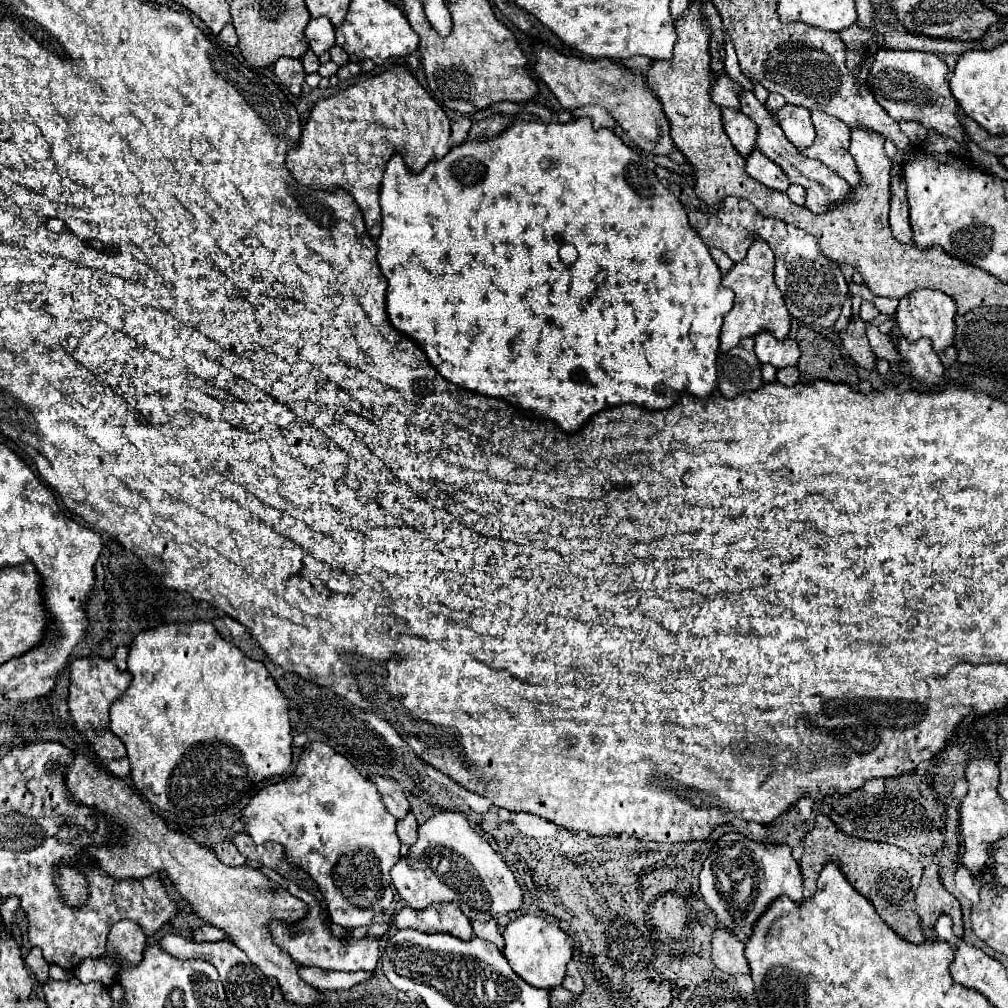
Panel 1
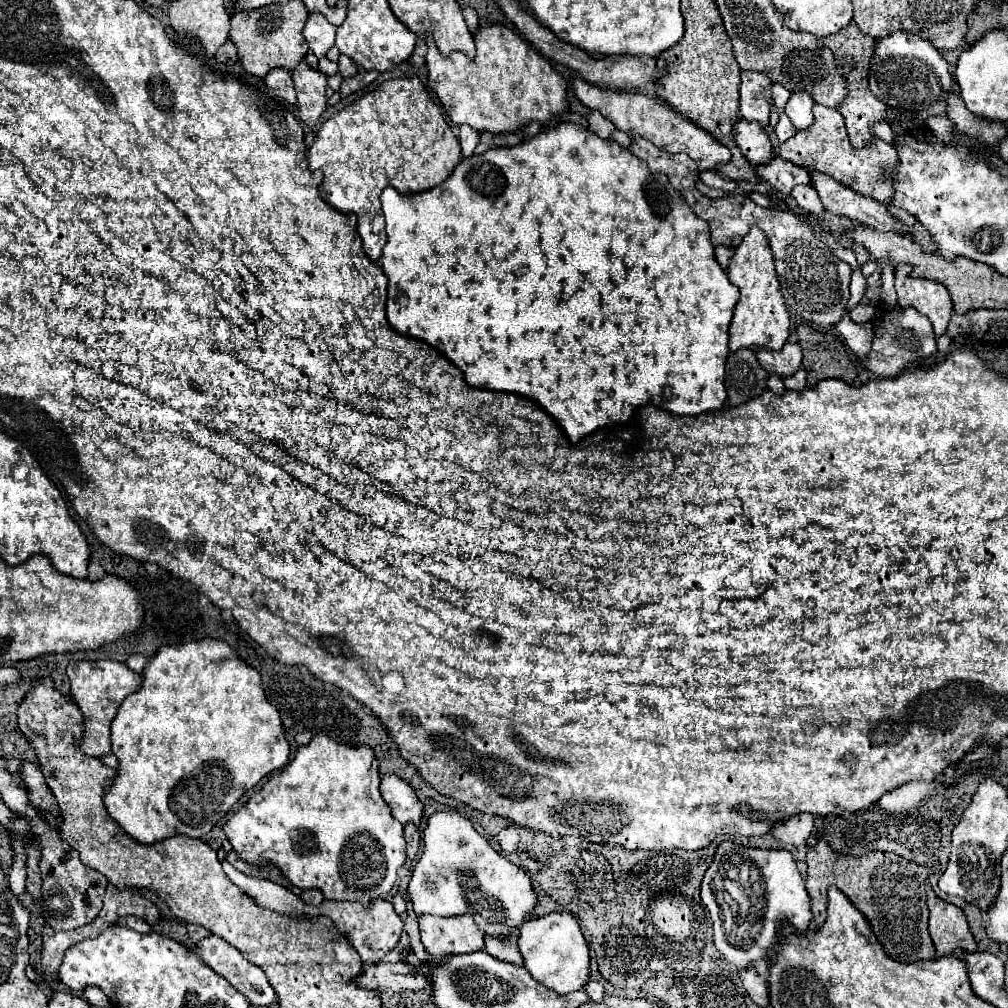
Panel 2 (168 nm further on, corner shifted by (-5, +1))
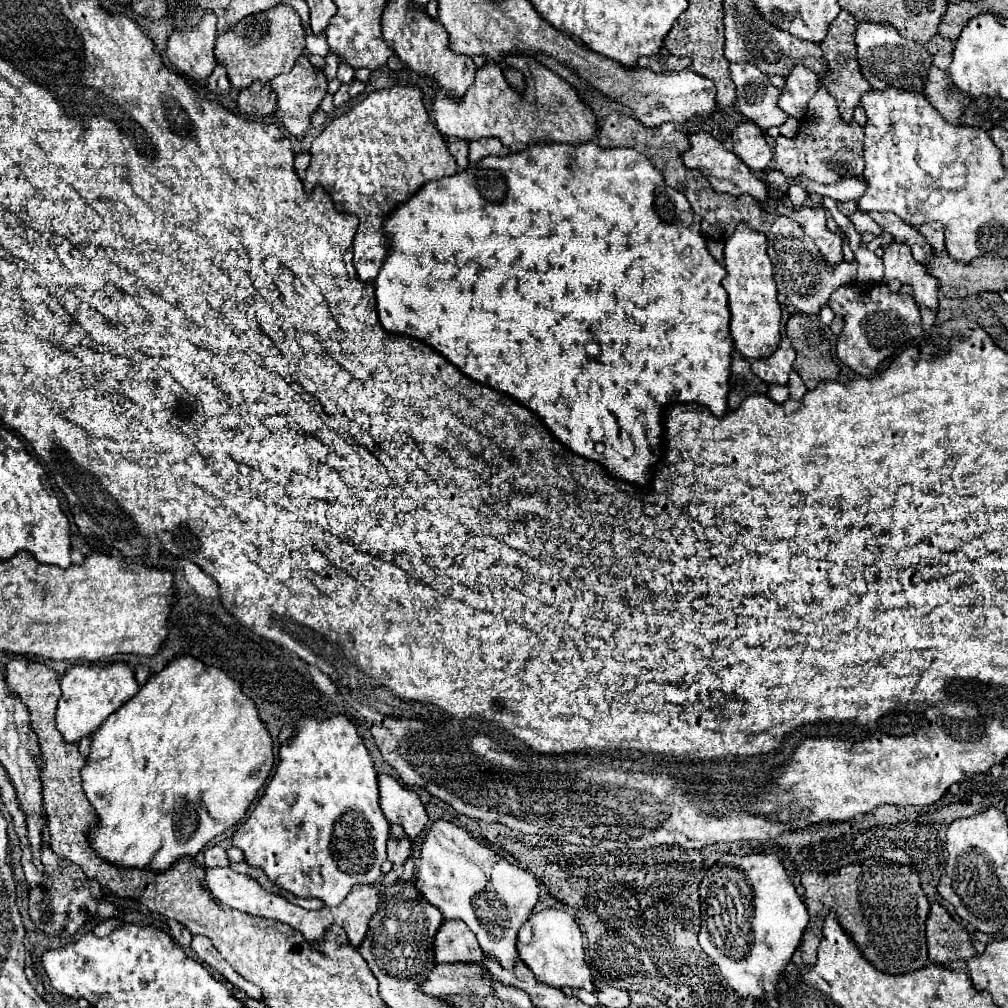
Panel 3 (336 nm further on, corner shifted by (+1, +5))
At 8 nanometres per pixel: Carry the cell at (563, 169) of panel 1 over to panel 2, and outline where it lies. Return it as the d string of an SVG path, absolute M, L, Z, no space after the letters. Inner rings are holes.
M560 122L544 128L528 142L514 148L494 148L484 154L462 158L444 184L436 188L416 194L400 194L396 188L386 186L380 200L388 234L382 250L382 270L388 276L388 322L396 332L424 340L432 348L438 348L446 360L462 370L464 380L470 386L512 392L536 400L546 412L550 412L550 416L554 416L570 442L578 442L598 428L614 428L624 424L634 416L638 406L646 404L666 408L674 414L702 414L724 406L728 324L740 292L714 258L708 224L698 218L678 196L678 190L668 182L666 174L652 172L644 160L636 158L618 142L602 140L590 132L590 128L580 124ZM662 386L672 386L672 400L662 398Z

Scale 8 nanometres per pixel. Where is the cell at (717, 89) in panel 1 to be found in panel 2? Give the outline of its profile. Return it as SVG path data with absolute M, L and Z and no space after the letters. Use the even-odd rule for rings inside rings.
M760 72L740 74L740 116L748 122L768 126L770 114L770 80Z

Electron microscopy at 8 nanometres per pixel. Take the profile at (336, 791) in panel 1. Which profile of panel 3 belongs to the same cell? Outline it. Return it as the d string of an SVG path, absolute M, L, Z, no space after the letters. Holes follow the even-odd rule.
M338 714L338 716L332 716L328 720L314 720L314 718L300 718L296 728L296 732L292 734L290 740L286 740L282 746L280 746L280 752L278 752L278 766L274 770L274 776L270 778L262 798L258 800L258 806L252 810L252 814L248 816L246 822L242 822L234 836L232 836L232 842L234 846L238 846L244 854L246 854L246 862L250 866L258 866L266 872L266 876L280 888L292 892L294 896L298 898L320 898L326 902L326 906L338 906L346 894L350 892L352 886L356 884L374 884L378 878L380 878L380 866L382 862L386 860L386 840L388 840L388 830L390 830L390 822L384 818L382 810L380 810L380 804L378 804L378 780L376 780L376 770L374 770L374 764L372 764L372 758L362 742L362 738L358 736L354 724L344 716L344 714Z

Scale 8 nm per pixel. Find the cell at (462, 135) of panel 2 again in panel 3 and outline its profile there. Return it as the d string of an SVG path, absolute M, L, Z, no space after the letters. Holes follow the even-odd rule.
M448 140L448 150L458 162L458 170L464 170L468 166L468 142L462 140Z

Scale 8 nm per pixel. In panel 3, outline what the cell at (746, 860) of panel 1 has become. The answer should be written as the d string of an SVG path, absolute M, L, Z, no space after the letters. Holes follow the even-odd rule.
M724 854L704 876L700 884L700 904L702 904L702 924L700 924L700 946L706 956L718 966L720 974L726 978L740 1002L754 1000L766 1002L776 996L778 980L784 968L790 964L796 948L802 942L804 928L808 926L808 912L804 902L798 898L788 874L776 854L748 854L734 856Z

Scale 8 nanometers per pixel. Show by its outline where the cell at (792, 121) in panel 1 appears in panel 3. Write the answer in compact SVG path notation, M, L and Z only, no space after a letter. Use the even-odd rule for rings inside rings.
M796 66L786 76L786 84L780 90L778 106L788 116L802 118L804 112L806 112L808 100L816 94L816 88L818 88L818 76L804 66Z

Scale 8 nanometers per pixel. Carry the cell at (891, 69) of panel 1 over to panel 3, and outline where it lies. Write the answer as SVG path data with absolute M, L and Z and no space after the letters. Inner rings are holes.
M860 22L854 34L856 42L856 58L860 64L860 72L870 82L872 88L902 88L908 92L922 92L924 88L924 72L932 66L932 56L912 40L906 40L898 34L898 30L890 24L874 24Z

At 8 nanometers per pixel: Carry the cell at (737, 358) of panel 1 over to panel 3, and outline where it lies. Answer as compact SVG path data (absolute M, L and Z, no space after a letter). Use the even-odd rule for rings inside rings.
M736 356L732 360L732 376L730 376L730 396L728 396L728 408L736 410L744 398L754 394L766 394L768 386L754 376L750 370L750 360Z

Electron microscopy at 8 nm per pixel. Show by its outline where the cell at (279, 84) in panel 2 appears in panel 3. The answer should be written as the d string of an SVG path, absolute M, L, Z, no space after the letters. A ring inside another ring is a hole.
M252 84L250 88L238 92L236 106L240 114L246 116L268 116L276 108L276 94L270 84Z

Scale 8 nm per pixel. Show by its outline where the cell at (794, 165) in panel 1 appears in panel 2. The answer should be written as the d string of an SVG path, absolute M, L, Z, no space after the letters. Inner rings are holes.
M806 168L806 172L810 172L812 186L816 188L826 212L850 218L852 222L870 224L880 232L906 232L906 226L900 224L886 210L886 204L870 196L862 196L852 188L846 188L844 184L836 182L832 176L826 176L814 168Z

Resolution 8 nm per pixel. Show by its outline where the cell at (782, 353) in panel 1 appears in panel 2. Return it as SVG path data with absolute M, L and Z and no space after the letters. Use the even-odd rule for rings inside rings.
M784 344L782 350L758 350L758 360L766 368L766 372L774 372L778 376L792 376L802 366L802 348L800 344Z

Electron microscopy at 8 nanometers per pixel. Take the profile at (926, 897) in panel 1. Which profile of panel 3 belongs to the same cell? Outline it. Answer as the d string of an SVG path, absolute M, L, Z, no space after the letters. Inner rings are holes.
M938 902L932 904L926 920L926 940L928 960L934 964L968 960L976 954L968 932Z

